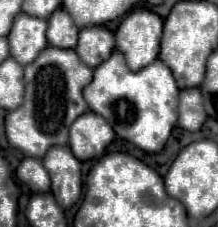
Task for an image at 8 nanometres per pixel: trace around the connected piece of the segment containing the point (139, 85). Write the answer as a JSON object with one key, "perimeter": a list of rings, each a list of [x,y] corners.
{"perimeter":[[[114,50],[106,62],[94,68],[94,78],[82,92],[88,108],[96,114],[102,114],[118,138],[128,140],[144,152],[160,152],[178,120],[176,108],[180,90],[168,66],[164,66],[160,60],[154,60],[146,68],[132,72],[126,66],[124,54]]]}

